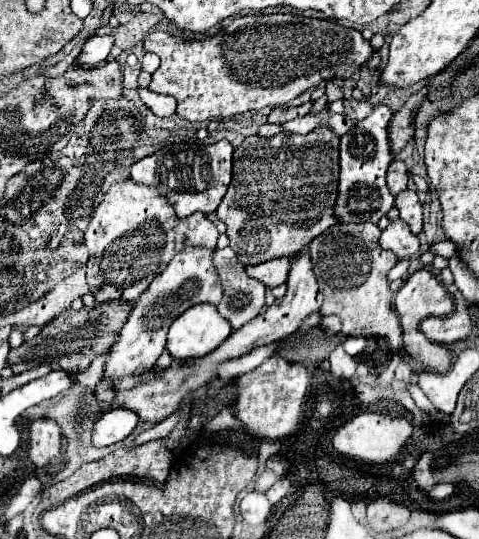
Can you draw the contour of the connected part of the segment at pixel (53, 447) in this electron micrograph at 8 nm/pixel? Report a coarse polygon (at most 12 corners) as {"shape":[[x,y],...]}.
{"shape":[[51,418],[29,424],[27,458],[45,466],[61,454],[61,428]]}

